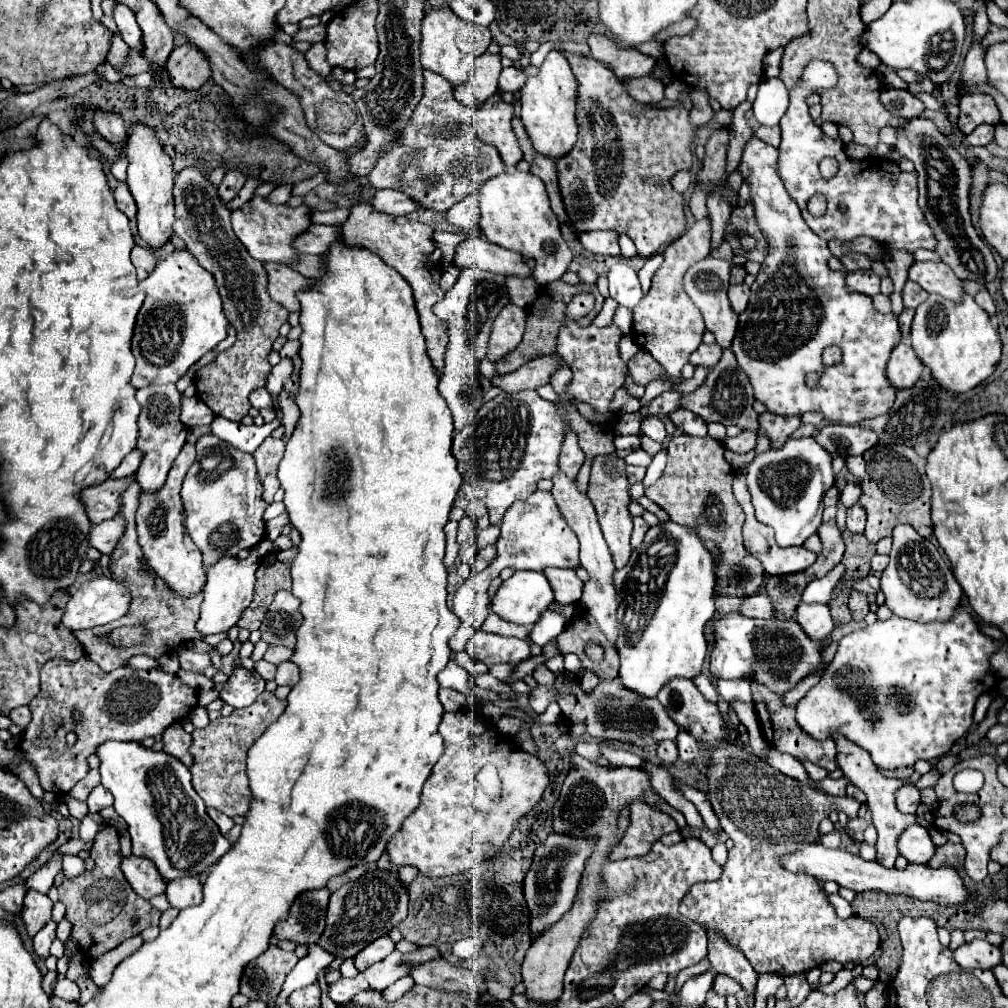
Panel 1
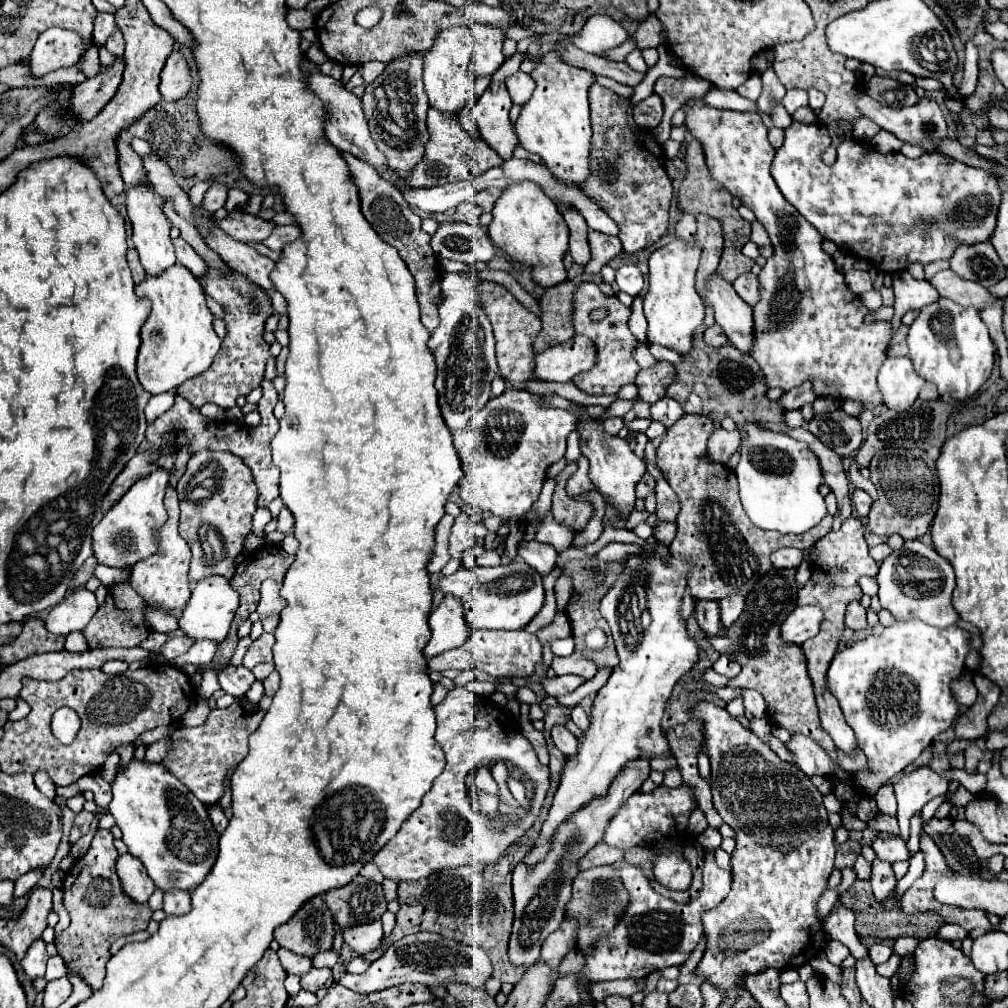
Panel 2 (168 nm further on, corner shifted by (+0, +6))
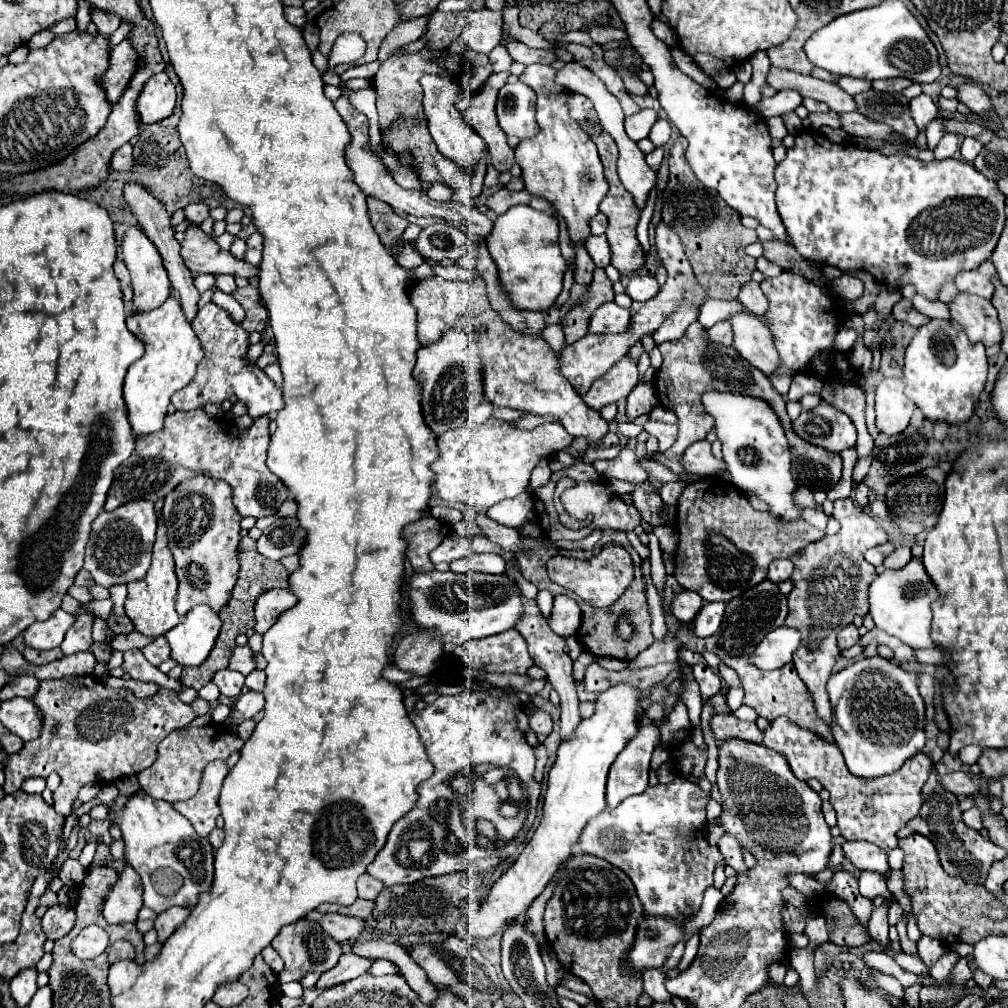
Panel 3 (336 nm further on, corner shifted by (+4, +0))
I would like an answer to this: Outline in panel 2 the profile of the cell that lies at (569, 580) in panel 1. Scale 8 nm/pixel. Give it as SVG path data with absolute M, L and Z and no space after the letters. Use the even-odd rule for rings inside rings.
M521 540L517 544L517 552L541 576L547 576L553 568L553 562L557 560L557 552L551 546L537 540Z

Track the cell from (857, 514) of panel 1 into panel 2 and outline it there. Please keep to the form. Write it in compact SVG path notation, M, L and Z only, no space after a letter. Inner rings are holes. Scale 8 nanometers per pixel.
M855 488L853 492L853 504L855 504L855 510L859 514L859 518L865 518L869 514L869 508L871 508L871 496L859 488Z

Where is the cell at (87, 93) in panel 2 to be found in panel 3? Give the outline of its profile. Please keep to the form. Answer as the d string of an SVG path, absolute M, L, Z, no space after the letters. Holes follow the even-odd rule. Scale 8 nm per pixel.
M123 40L109 56L107 72L101 76L101 88L107 96L107 102L115 104L129 84L135 68L137 68L137 52L131 48L127 40Z

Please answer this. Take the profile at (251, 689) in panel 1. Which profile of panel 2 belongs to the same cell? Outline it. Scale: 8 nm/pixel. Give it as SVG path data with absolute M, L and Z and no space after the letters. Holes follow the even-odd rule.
M227 666L219 672L219 684L221 688L231 694L231 696L243 696L249 686L255 682L255 676L251 670L247 670L245 666Z

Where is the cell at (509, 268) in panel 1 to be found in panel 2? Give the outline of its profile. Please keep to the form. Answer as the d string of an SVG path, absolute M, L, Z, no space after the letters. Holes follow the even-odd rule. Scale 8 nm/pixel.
M441 222L435 234L431 234L431 248L437 258L461 260L465 264L489 262L495 254L495 246L481 226L467 222Z

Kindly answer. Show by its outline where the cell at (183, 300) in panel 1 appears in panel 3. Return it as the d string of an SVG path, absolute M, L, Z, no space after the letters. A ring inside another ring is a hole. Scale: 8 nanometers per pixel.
M171 292L171 296L159 308L129 316L127 328L131 328L131 332L145 342L145 354L129 366L123 386L133 434L145 436L163 428L171 394L181 390L195 376L199 360L203 360L205 352L195 336L195 330L183 316L183 308L179 300L175 300L175 292Z

